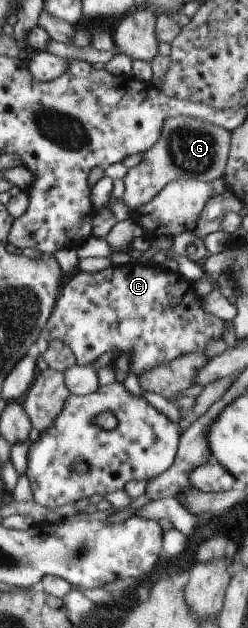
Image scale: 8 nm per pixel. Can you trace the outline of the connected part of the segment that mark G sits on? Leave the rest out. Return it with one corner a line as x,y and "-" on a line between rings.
171,117
156,144
144,152
140,163
128,169
123,178
125,192
121,199
128,204
135,217
141,207
177,179
195,179
208,183
221,178
225,180
231,157
232,132
229,129
202,118

